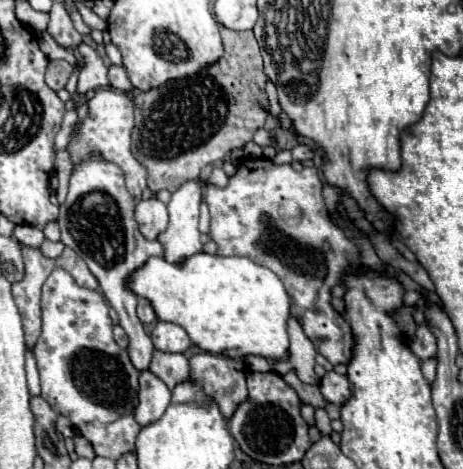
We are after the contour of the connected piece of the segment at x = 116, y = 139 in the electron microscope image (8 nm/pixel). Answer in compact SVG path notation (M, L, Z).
M99 88L99 90L95 90L95 96L87 102L87 106L89 106L87 118L81 122L81 126L79 126L79 122L73 124L73 134L71 134L69 144L65 148L71 162L81 164L81 160L85 160L85 156L99 154L101 158L117 164L123 170L125 186L129 188L129 194L133 198L141 198L143 190L147 188L147 170L131 152L131 130L133 130L133 102L131 102L131 98L121 90Z

